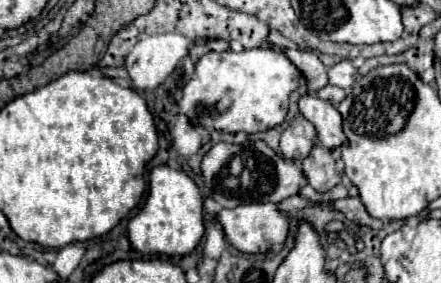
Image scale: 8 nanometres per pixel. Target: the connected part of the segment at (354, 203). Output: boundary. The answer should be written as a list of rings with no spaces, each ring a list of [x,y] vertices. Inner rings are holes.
[[[344,198],[344,200],[336,200],[334,202],[334,208],[336,210],[340,210],[340,212],[344,212],[346,214],[346,218],[348,220],[352,220],[354,224],[368,224],[370,228],[382,228],[382,220],[376,220],[376,218],[372,218],[368,212],[366,212],[366,208],[364,208],[364,204],[362,204],[362,200],[360,198]]]

